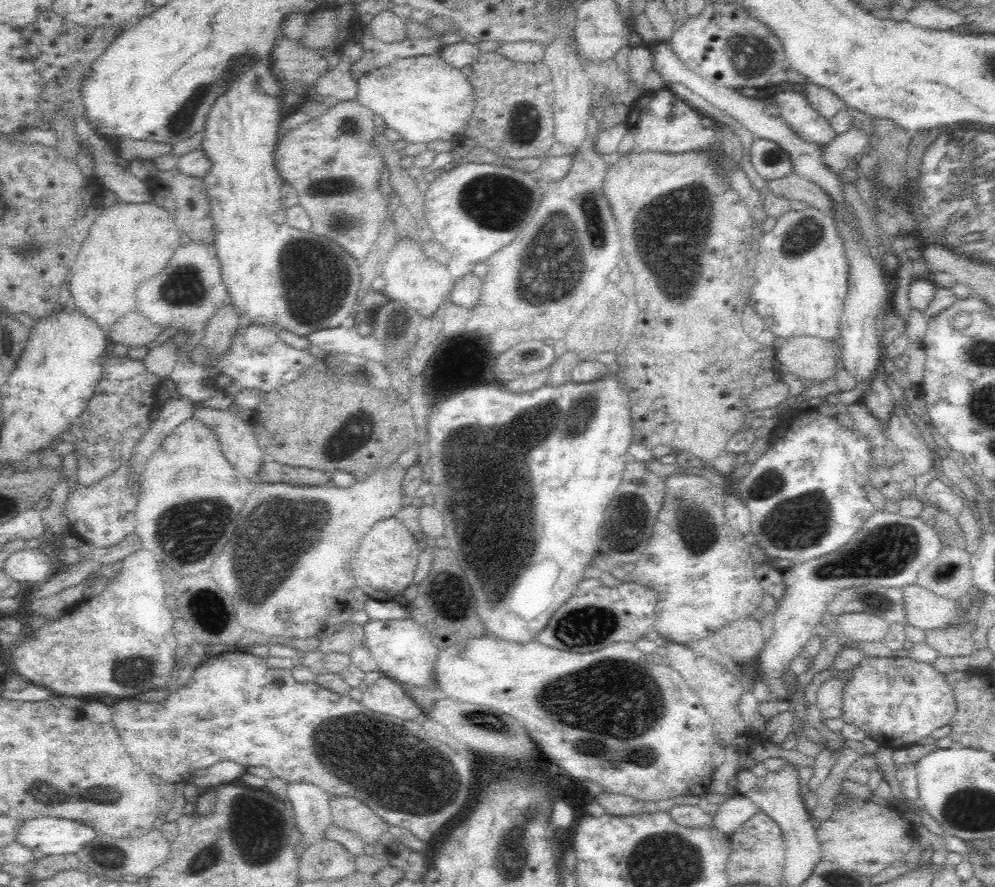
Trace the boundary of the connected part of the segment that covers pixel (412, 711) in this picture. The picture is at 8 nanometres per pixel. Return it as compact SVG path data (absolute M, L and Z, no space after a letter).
M384 676L363 692L361 703L374 712L412 721L422 714L422 710L412 702L412 696L408 698L404 694L406 690L411 692L406 686L400 686L400 683Z

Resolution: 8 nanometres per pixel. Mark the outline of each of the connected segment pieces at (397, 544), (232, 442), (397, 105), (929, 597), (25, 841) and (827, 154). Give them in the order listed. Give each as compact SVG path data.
M396 518L373 523L372 530L360 542L351 564L355 584L368 598L381 601L400 599L400 593L413 584L418 556L424 551L422 549L427 548L427 545L414 538L413 533Z
M193 403L193 418L201 424L211 428L220 439L223 455L232 466L243 474L248 482L259 483L257 480L260 467L267 458L260 448L257 438L254 436L251 421L244 421L238 418L232 411L224 411L205 406L202 403Z
M438 54L413 56L367 72L358 80L356 101L369 108L386 126L396 130L405 142L428 145L434 140L456 142L471 119L474 92L466 80L467 71L450 66Z
M918 584L901 588L904 595L904 611L908 625L925 632L965 628L969 622L967 612L959 608L956 600L938 596Z
M51 816L25 820L16 841L37 855L74 855L98 832L84 822Z
M851 126L824 146L824 163L830 171L840 175L843 169L852 166L856 156L864 154L864 150L871 146L871 140L871 132Z

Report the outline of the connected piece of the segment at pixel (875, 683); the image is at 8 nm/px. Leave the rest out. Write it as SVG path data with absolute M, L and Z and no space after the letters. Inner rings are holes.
M869 658L849 671L844 688L843 721L856 724L864 730L867 736L877 740L879 744L891 750L908 747L922 742L922 738L930 738L934 730L950 724L956 714L956 698L951 686L944 680L945 676L930 664L917 662L912 658Z

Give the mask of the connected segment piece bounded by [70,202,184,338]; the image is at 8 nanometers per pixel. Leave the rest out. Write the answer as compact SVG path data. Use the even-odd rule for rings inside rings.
M122 202L106 208L89 228L88 236L79 248L76 264L70 270L70 294L74 298L76 310L96 321L96 324L104 330L106 338L109 338L110 328L114 322L126 313L137 311L136 296L134 296L136 286L160 274L164 268L168 268L174 251L184 241L182 236L170 214L155 203L128 204Z

